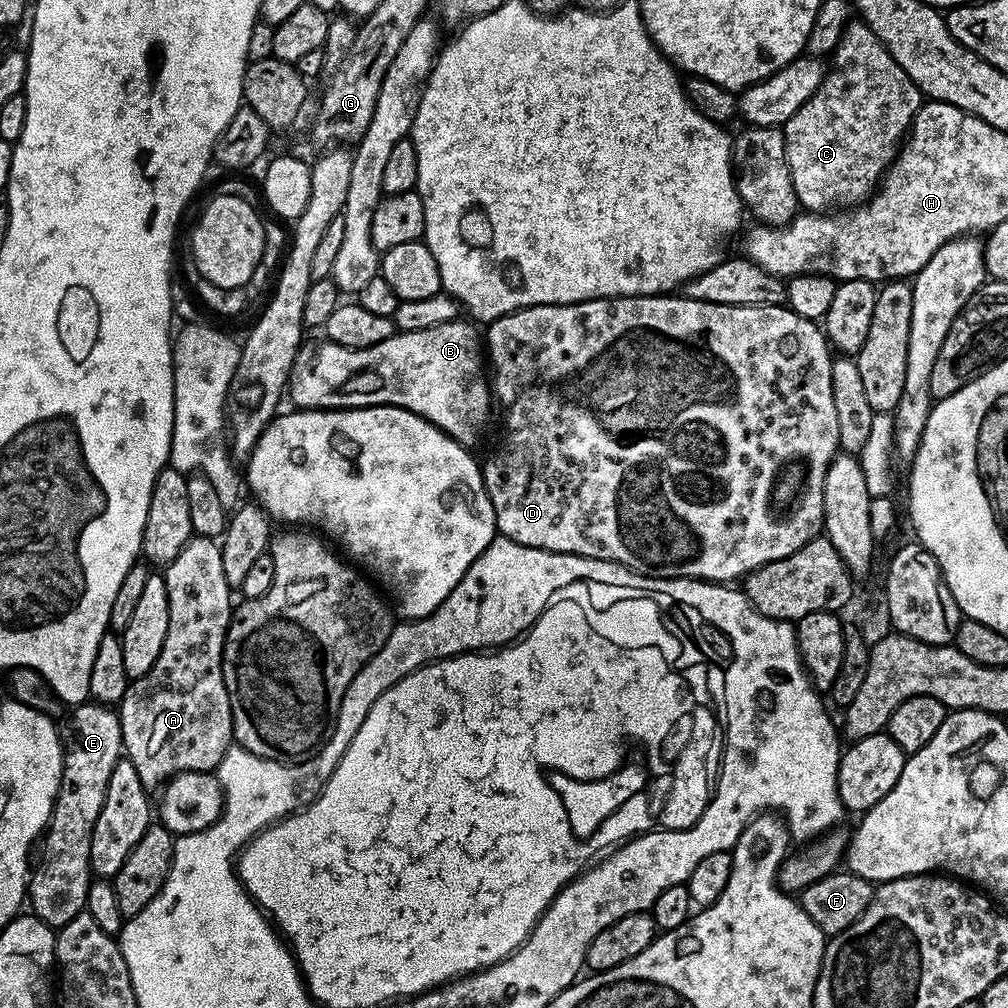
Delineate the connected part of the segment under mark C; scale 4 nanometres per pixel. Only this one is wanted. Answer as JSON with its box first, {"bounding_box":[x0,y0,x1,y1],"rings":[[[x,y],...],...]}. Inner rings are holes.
{"bounding_box":[782,18,922,214],"rings":[[[856,18],[848,25],[840,45],[831,53],[836,72],[829,71],[822,86],[782,126],[784,153],[796,199],[801,209],[821,214],[829,211],[828,204],[840,200],[848,192],[849,205],[861,203],[863,196],[871,197],[894,159],[894,150],[901,147],[912,119],[922,103],[922,93],[890,54],[890,50],[863,19]]]}

